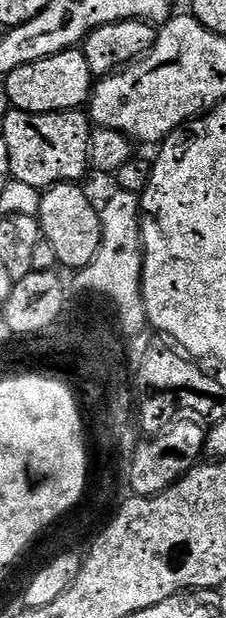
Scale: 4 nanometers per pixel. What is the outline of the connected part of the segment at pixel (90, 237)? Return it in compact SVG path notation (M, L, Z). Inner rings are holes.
M59 182L57 186L49 186L40 195L40 233L42 238L50 242L61 267L79 272L86 269L98 256L98 248L102 240L102 224L97 203L88 199L83 185L75 182Z

